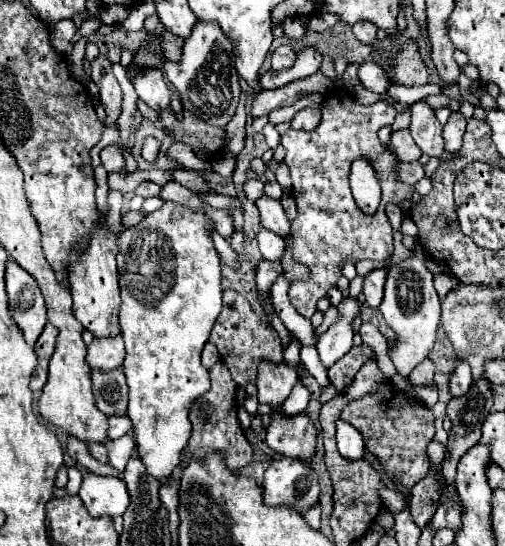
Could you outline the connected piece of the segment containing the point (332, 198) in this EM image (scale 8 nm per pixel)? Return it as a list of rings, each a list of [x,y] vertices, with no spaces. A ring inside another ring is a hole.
[[[327,94],[325,102],[321,106],[321,114],[323,114],[321,122],[319,122],[319,126],[315,130],[311,130],[311,132],[287,130],[281,136],[281,144],[287,150],[285,164],[289,166],[291,182],[293,182],[291,192],[293,192],[295,204],[297,204],[297,216],[293,220],[291,232],[289,232],[289,238],[293,242],[291,258],[295,262],[307,266],[309,272],[311,272],[307,280],[293,280],[289,284],[289,300],[295,306],[295,310],[305,318],[311,318],[315,314],[317,300],[327,296],[327,290],[337,284],[337,280],[341,278],[341,262],[345,258],[353,258],[353,262],[359,262],[359,260],[365,260],[365,258],[387,260],[391,256],[391,252],[393,252],[393,228],[391,228],[389,218],[385,214],[385,206],[389,202],[399,204],[405,196],[413,194],[413,186],[395,180],[393,164],[395,164],[397,158],[395,158],[395,154],[387,152],[381,146],[379,138],[377,138],[379,128],[383,128],[387,124],[387,120],[393,120],[393,116],[397,114],[395,106],[391,106],[387,102],[381,102],[381,100],[371,104],[371,106],[363,106],[353,98],[333,98],[333,94]],[[357,158],[365,158],[373,166],[373,170],[377,172],[379,184],[381,184],[381,204],[379,204],[379,210],[373,216],[363,214],[357,208],[357,204],[355,204],[355,200],[351,196],[349,168],[351,168],[353,160],[357,160]]]

